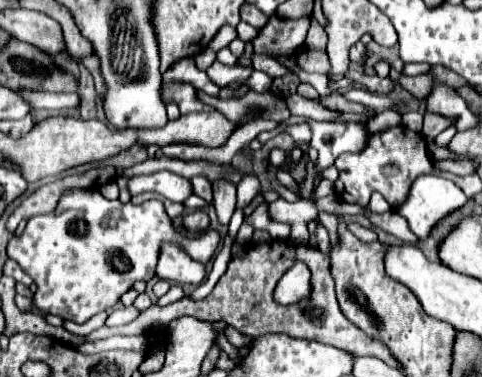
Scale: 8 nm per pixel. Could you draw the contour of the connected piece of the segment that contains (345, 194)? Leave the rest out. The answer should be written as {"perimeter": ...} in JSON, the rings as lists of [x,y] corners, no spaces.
{"perimeter":[[[395,126],[385,132],[377,132],[369,136],[367,148],[361,152],[347,152],[335,160],[339,170],[339,178],[335,182],[335,192],[341,200],[349,204],[365,206],[369,202],[372,192],[379,192],[389,204],[391,210],[397,210],[409,196],[409,188],[413,180],[421,174],[441,174],[431,164],[427,142],[419,132],[409,130],[407,126]]]}

